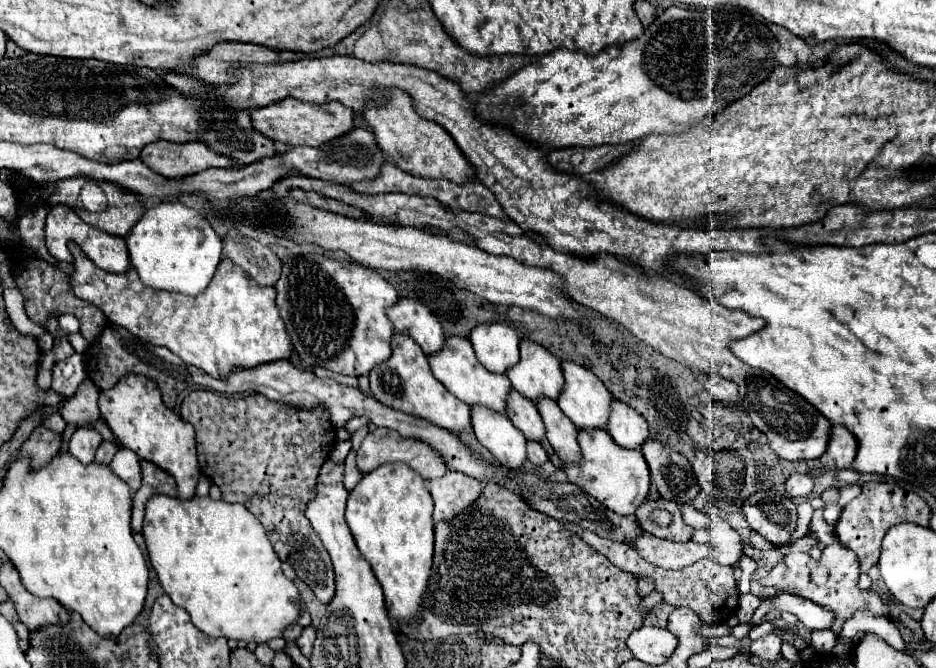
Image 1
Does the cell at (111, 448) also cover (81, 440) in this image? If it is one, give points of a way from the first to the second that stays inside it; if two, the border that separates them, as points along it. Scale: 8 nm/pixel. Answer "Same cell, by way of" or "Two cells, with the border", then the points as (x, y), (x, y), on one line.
Two cells, with the border (93, 462), (96, 451), (98, 450), (98, 447), (103, 443), (103, 441)

